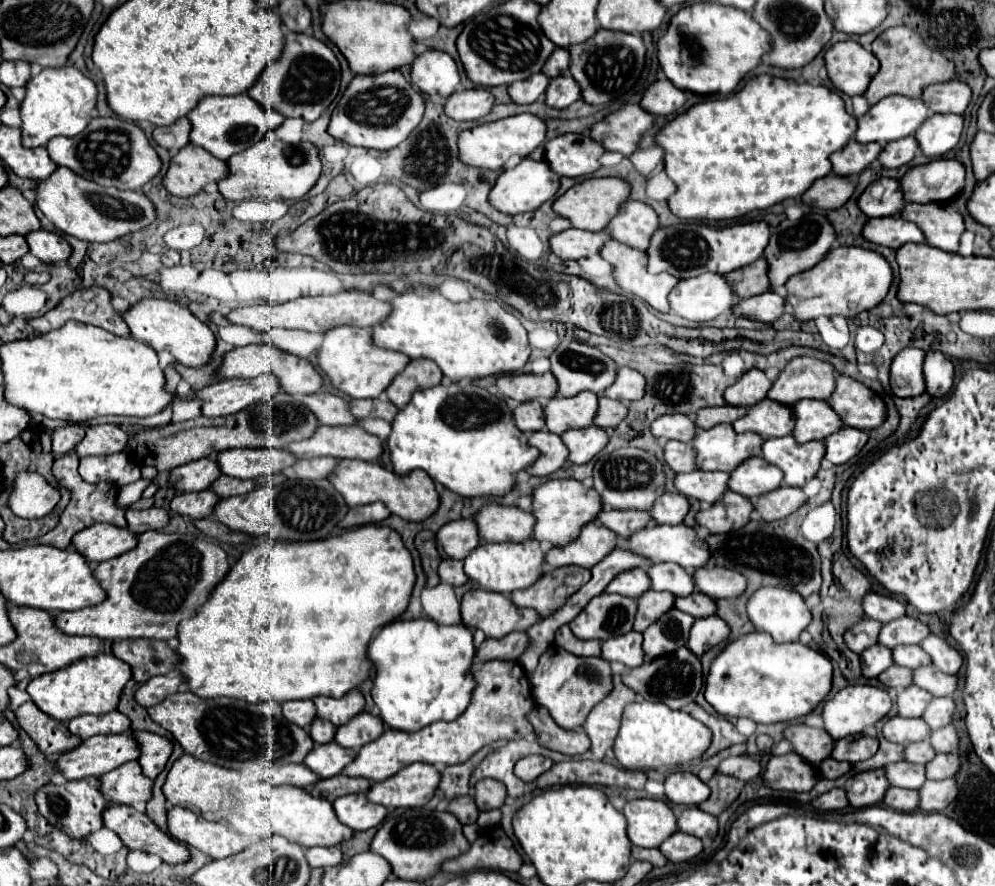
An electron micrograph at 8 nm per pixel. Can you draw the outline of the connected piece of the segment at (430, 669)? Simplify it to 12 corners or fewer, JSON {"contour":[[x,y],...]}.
{"contour":[[431,619],[369,645],[373,701],[401,731],[471,703],[473,635]]}

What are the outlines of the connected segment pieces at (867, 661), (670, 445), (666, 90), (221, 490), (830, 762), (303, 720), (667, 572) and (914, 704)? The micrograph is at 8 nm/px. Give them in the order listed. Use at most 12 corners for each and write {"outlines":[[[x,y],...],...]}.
{"outlines":[[[873,645],[861,653],[863,675],[873,679],[893,665],[891,649]],[[667,441],[665,463],[675,473],[697,471],[689,443]],[[669,79],[645,89],[639,105],[655,115],[683,107],[685,93]],[[221,475],[211,487],[221,499],[245,495],[257,483]],[[825,759],[819,773],[825,779],[839,779],[849,773],[853,763]],[[287,701],[285,719],[307,729],[317,717],[313,701]],[[675,563],[647,569],[651,589],[685,597],[695,591],[693,575]],[[915,685],[899,691],[901,717],[921,717],[929,691]]]}

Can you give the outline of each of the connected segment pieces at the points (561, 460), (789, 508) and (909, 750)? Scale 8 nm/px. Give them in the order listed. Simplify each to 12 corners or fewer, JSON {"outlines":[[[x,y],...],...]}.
{"outlines":[[[541,429],[529,445],[541,457],[527,473],[539,477],[559,471],[569,457],[561,437]],[[781,485],[757,497],[763,521],[777,521],[797,511],[807,495]],[[929,741],[905,747],[905,759],[911,763],[929,763],[937,755]]]}

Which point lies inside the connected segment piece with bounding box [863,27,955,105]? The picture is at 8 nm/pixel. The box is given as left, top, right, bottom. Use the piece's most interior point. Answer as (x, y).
(907, 65)

